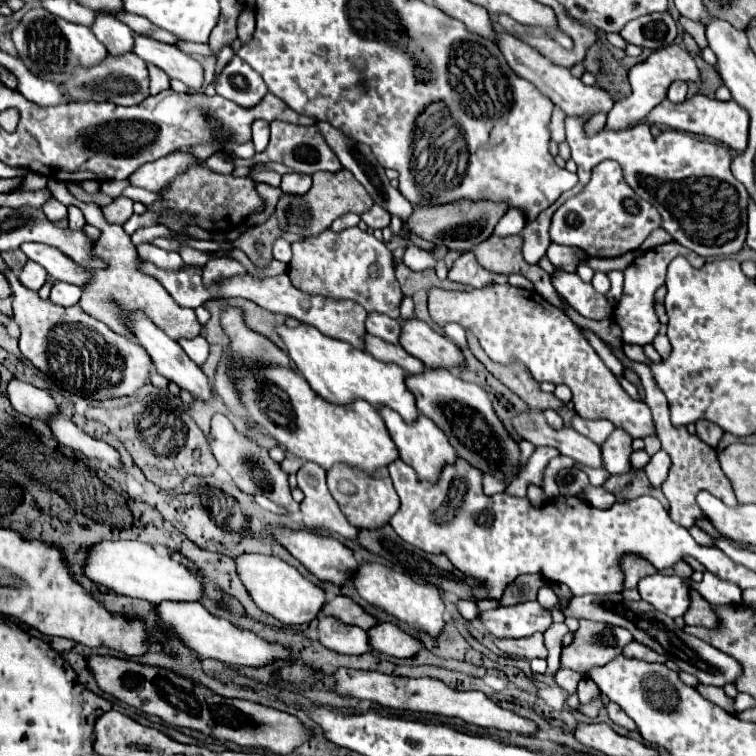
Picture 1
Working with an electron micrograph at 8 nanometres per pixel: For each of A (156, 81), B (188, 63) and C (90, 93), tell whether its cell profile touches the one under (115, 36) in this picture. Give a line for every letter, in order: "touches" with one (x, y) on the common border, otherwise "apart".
A: apart
B: touches (132, 42)
C: touches (120, 53)

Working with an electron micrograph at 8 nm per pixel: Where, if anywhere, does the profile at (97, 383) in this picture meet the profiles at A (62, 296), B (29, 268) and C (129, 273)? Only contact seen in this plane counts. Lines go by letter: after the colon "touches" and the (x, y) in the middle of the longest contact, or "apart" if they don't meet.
A: touches (61, 305)
B: touches (25, 285)
C: touches (103, 322)

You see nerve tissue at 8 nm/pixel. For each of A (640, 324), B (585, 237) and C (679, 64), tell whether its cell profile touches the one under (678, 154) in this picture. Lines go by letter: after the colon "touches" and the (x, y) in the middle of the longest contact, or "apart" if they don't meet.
A: touches (689, 249)
B: touches (587, 183)
C: touches (615, 129)

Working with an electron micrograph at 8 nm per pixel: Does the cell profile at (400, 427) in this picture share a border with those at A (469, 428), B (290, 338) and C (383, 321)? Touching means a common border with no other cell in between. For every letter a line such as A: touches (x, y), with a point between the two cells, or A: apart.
A: touches (441, 431)
B: touches (399, 413)
C: apart

